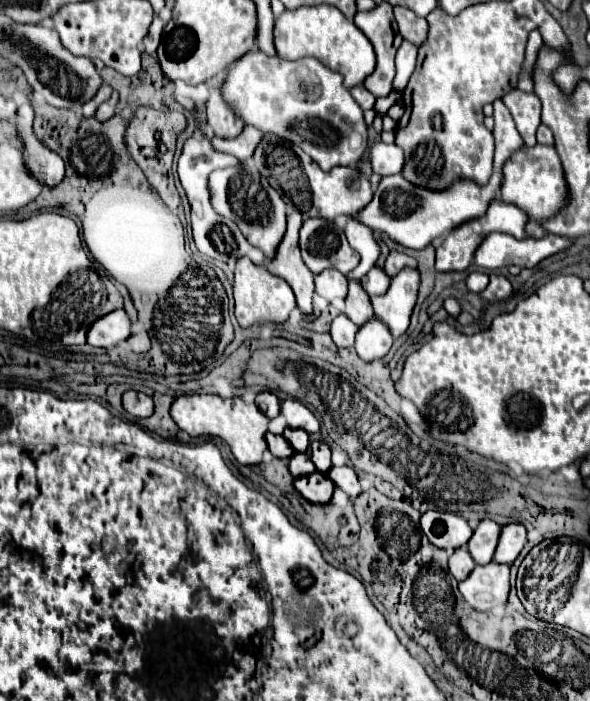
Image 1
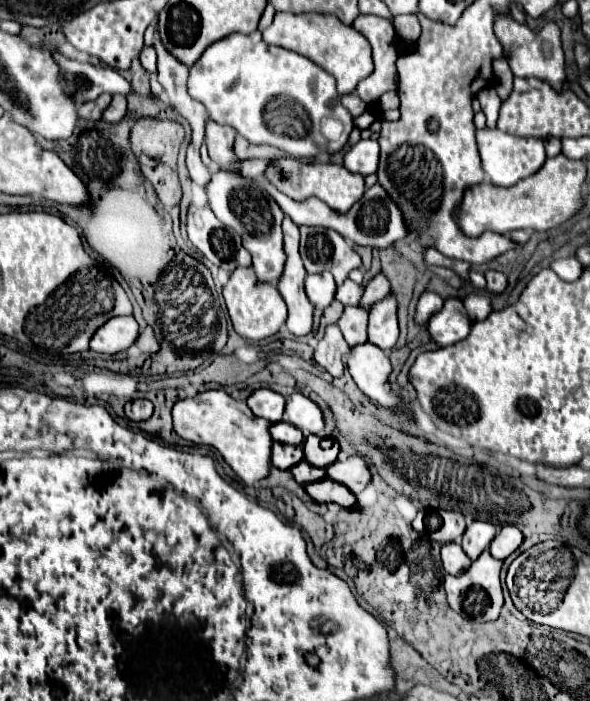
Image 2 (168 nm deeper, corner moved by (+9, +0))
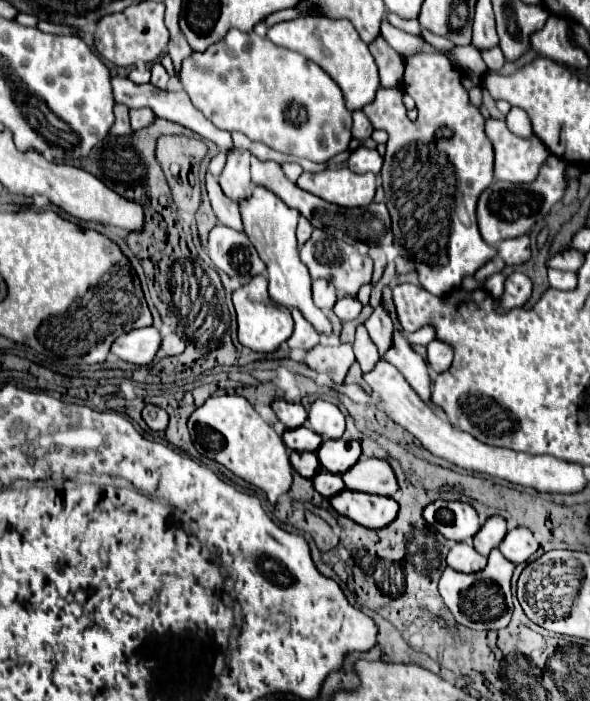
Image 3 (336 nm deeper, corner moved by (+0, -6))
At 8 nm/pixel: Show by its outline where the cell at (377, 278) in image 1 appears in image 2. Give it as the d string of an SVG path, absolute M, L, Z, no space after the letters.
M346 279L338 289L336 289L336 299L344 305L358 305L362 299L364 289L356 285L352 279Z

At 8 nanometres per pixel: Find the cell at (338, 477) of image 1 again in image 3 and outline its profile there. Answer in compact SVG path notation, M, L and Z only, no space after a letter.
M371 457L369 463L363 463L361 459L357 467L351 467L351 471L341 477L345 481L345 487L351 491L377 493L377 495L387 495L387 497L399 491L399 483L387 459Z

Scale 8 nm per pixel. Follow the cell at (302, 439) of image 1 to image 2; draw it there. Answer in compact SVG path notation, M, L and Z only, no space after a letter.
M278 421L270 427L270 435L274 441L280 441L280 443L288 443L288 445L300 445L304 441L304 435L300 433L300 429L296 429L294 425L290 423L284 423L284 421Z

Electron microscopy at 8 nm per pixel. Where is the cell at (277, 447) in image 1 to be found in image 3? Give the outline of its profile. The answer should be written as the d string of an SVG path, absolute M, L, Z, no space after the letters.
M293 451L291 453L291 465L293 465L293 469L297 471L297 473L301 473L303 477L307 477L307 479L311 479L311 477L315 477L319 471L321 471L321 465L319 465L319 459L317 459L317 455L315 453L297 453L297 451Z

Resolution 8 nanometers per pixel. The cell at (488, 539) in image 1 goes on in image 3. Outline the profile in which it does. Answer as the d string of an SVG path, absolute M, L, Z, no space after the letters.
M493 515L489 517L483 527L479 529L479 533L475 535L475 549L481 553L481 555L489 555L489 551L493 547L497 547L503 537L507 533L507 521L501 517L501 515Z

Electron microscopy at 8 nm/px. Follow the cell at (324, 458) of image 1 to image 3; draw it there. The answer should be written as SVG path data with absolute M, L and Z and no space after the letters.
M325 441L319 451L317 457L321 461L321 465L329 471L329 473L345 473L349 471L361 455L361 445L357 441Z

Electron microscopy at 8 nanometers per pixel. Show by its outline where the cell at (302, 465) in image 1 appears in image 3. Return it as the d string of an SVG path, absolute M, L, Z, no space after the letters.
M329 471L317 473L313 477L313 485L323 497L333 497L333 495L337 495L345 489L345 483L343 483L341 475L329 475Z

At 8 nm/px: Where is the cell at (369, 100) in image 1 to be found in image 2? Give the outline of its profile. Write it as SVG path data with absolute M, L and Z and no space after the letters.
M348 93L348 95L342 95L342 105L352 113L352 117L358 117L360 113L364 113L368 109L368 105L356 95L356 93Z

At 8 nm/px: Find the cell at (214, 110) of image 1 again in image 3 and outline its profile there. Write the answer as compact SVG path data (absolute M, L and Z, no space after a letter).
M233 149L233 153L227 155L227 165L219 177L219 185L223 193L231 201L243 201L253 193L253 181L249 175L249 151Z

